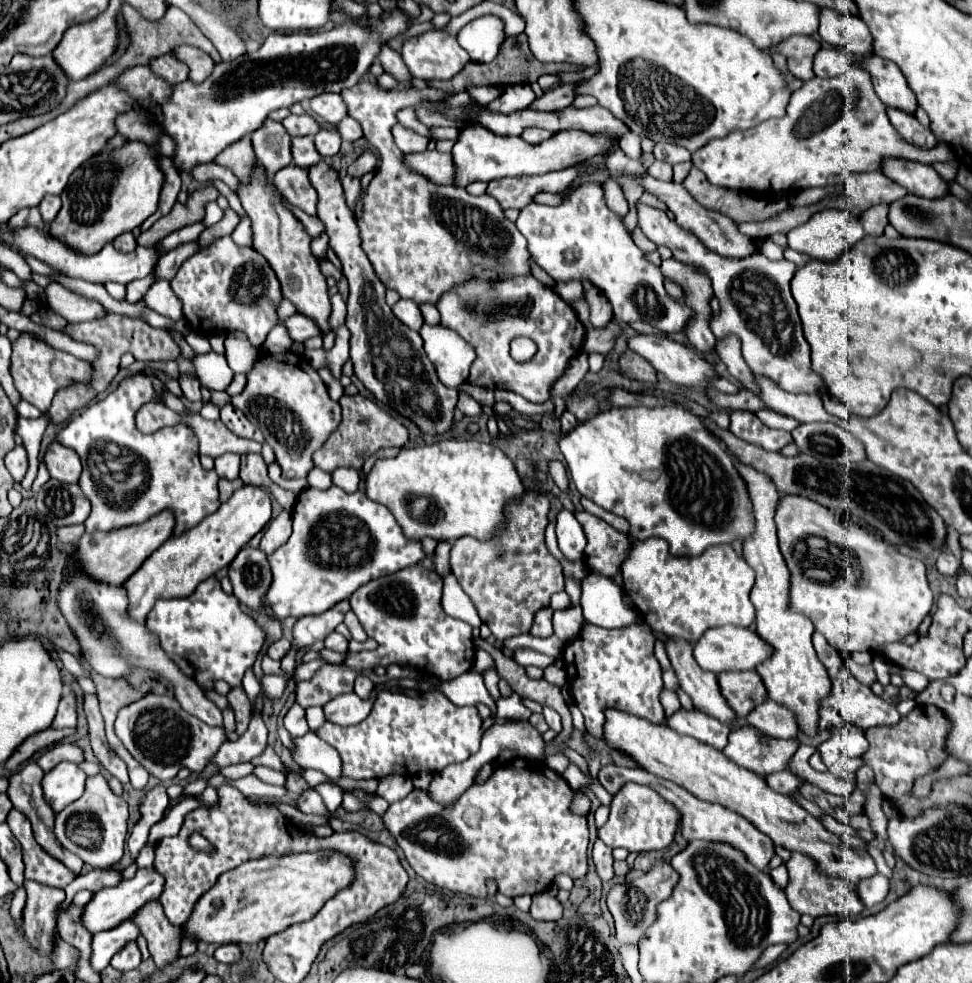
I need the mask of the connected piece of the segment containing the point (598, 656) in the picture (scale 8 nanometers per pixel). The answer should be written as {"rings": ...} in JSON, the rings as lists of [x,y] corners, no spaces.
{"rings":[[[640,621],[620,629],[604,629],[588,623],[574,641],[564,645],[570,691],[574,703],[586,719],[586,729],[592,737],[604,737],[606,709],[618,709],[652,723],[662,723],[664,707],[660,703],[660,693],[664,685],[660,663],[654,657],[654,643],[654,633],[646,625],[646,621]]]}

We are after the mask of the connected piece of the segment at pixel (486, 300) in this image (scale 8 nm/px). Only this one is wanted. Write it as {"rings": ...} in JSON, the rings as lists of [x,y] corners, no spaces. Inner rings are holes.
{"rings":[[[532,275],[510,277],[496,283],[468,281],[466,285],[444,293],[436,307],[442,315],[442,325],[456,331],[476,351],[468,381],[490,391],[514,391],[532,403],[544,403],[550,399],[552,385],[578,355],[586,335],[586,327],[572,305]],[[514,337],[528,337],[536,343],[538,351],[530,361],[518,363],[510,357],[508,345]]]}

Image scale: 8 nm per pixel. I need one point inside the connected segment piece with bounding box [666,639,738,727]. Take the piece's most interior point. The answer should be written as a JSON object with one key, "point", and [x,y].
{"point":[702,686]}

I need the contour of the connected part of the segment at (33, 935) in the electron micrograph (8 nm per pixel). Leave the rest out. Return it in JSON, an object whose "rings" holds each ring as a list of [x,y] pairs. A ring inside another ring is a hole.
{"rings":[[[30,881],[30,895],[26,897],[24,907],[24,939],[32,949],[50,953],[52,949],[52,931],[54,931],[54,911],[58,903],[64,901],[64,891],[54,889],[36,881]]]}

